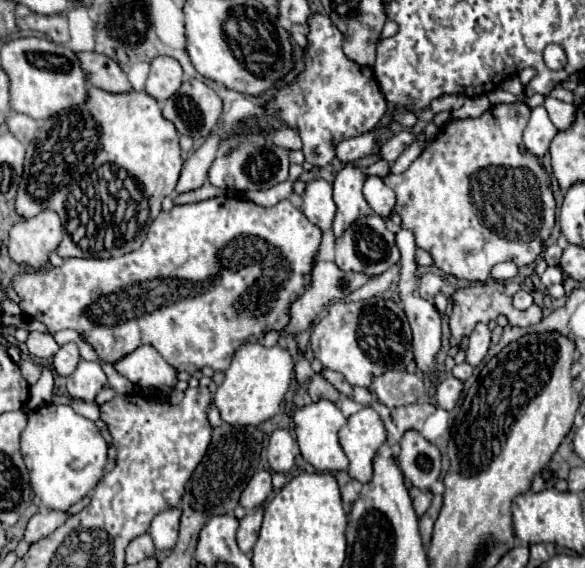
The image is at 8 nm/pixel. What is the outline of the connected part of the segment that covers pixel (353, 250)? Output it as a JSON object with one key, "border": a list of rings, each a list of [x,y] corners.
{"border":[[[378,214],[360,218],[336,242],[336,266],[346,272],[362,272],[362,274],[374,278],[374,276],[380,276],[382,272],[386,272],[398,260],[400,260],[400,250],[396,248],[394,234],[390,230],[386,230],[384,220]]]}

